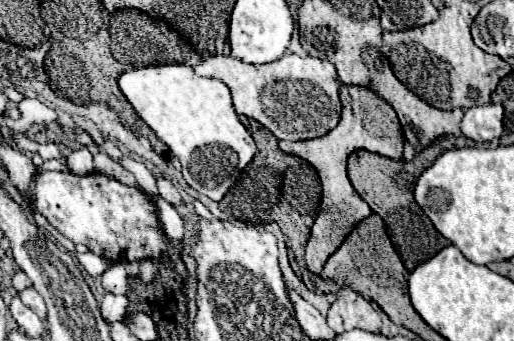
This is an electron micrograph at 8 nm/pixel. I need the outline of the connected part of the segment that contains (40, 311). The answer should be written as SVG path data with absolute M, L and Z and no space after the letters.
M27 288L27 290L23 290L23 292L19 292L21 294L21 300L23 300L23 304L27 304L37 316L41 316L41 320L45 320L47 318L47 310L45 310L45 302L43 302L43 298L35 292L35 288Z

